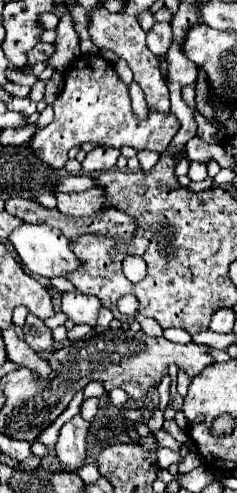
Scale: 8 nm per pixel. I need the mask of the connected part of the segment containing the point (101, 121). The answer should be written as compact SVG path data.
M81 55L71 65L71 69L65 73L63 89L53 103L53 111L55 119L45 129L37 131L29 141L31 151L53 169L63 169L69 149L81 147L83 143L97 143L115 149L129 145L137 151L149 149L161 153L179 131L179 121L173 113L149 109L147 119L137 119L131 109L127 83L119 79L111 61L97 55Z

